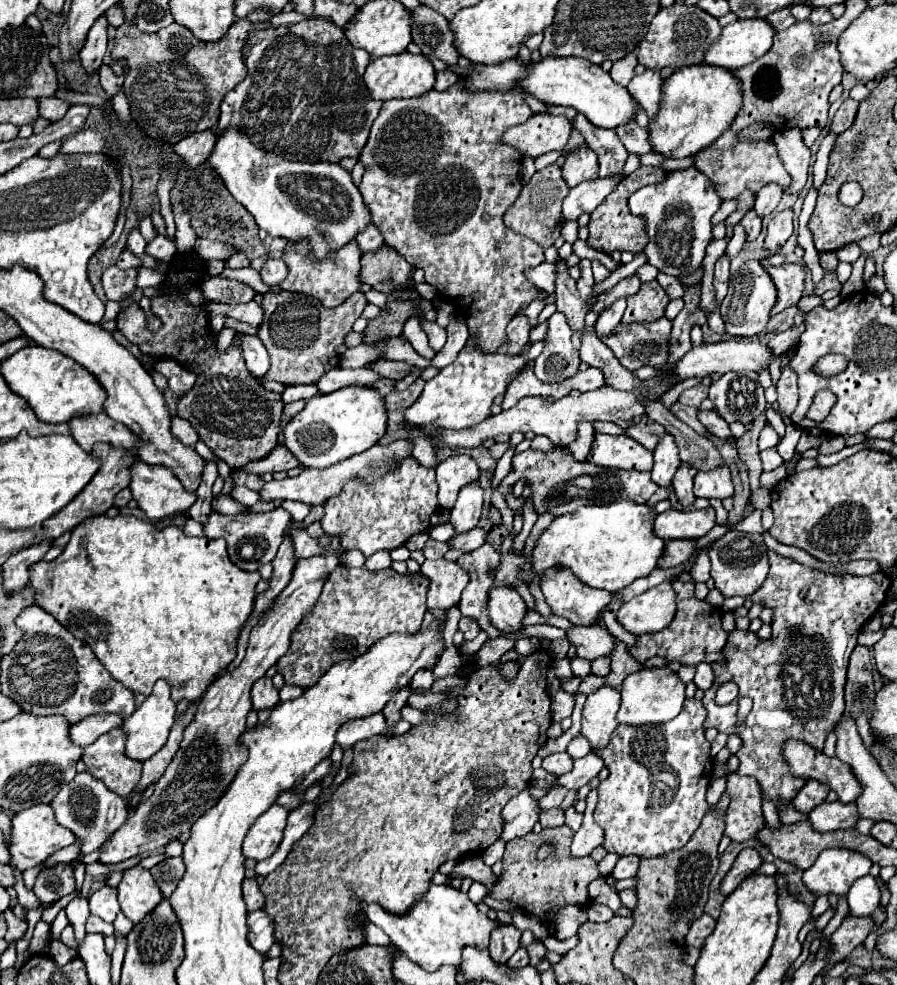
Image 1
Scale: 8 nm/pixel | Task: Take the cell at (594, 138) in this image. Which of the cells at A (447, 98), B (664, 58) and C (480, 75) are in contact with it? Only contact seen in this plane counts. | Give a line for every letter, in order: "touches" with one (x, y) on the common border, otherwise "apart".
A: apart
B: apart
C: touches (593, 123)

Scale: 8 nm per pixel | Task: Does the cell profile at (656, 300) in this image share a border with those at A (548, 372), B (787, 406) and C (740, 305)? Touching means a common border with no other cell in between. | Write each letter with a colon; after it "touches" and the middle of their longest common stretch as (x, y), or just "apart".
A: apart
B: apart
C: apart

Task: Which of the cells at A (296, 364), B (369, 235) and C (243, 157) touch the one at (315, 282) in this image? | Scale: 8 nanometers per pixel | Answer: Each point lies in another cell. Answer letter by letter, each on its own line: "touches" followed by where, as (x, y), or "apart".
A: touches (318, 300)
B: touches (358, 245)
C: touches (311, 249)

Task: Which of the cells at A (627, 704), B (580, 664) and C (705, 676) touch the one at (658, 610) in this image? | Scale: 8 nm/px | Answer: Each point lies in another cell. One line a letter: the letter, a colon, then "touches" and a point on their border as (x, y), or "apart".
A: apart
B: apart
C: apart

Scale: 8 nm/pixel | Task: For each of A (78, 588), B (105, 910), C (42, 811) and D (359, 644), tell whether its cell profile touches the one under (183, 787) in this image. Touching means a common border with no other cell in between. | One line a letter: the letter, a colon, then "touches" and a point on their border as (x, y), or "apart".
A: touches (212, 683)
B: apart
C: apart
D: touches (306, 613)

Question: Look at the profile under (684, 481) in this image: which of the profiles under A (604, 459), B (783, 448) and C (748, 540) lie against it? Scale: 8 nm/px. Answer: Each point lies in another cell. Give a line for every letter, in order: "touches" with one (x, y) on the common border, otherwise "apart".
A: apart
B: apart
C: apart

